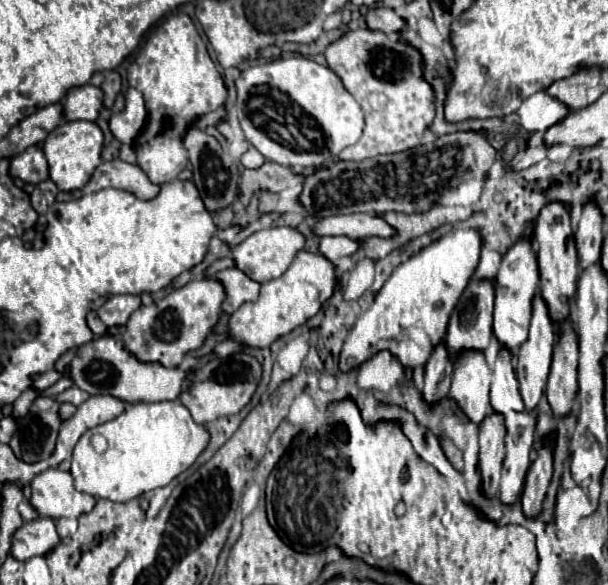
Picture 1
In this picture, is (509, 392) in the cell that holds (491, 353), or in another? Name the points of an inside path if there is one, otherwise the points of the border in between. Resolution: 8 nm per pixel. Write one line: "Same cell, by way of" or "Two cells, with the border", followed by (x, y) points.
Two cells, with the border (491, 387), (493, 387), (493, 379), (495, 379), (493, 377), (493, 369), (497, 367), (495, 363), (497, 363), (499, 351), (505, 349)

